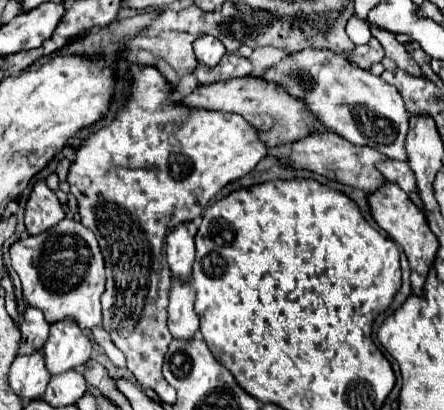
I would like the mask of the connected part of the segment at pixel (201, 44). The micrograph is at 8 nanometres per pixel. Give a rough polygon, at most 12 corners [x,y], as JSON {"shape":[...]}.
{"shape":[[210,35],[194,41],[196,59],[214,67],[226,55],[222,41]]}

